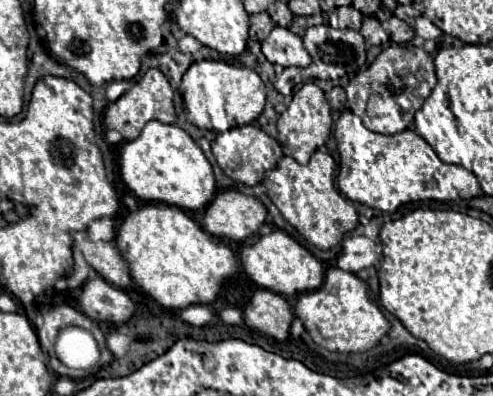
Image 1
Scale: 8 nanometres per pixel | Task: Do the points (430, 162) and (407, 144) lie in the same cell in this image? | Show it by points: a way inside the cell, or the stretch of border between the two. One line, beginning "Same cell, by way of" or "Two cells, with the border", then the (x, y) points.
Same cell, by way of (428, 162), (417, 149)

